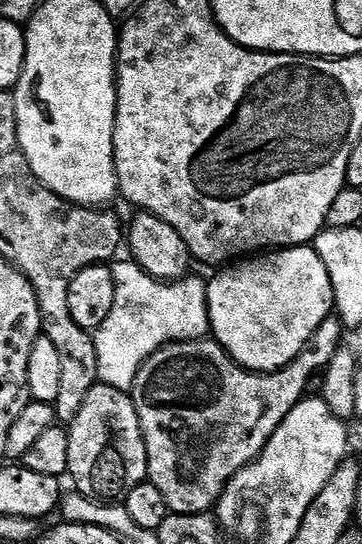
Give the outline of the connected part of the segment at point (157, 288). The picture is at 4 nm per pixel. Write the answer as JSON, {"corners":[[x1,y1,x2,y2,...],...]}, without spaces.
{"corners":[[134,261,126,262,116,262,111,267,111,275,115,278,113,307,93,338,98,382,104,387,130,392,131,382,150,355,169,343,204,338,210,332,211,322,207,316,207,283,204,280,192,277,174,281,155,279]]}

